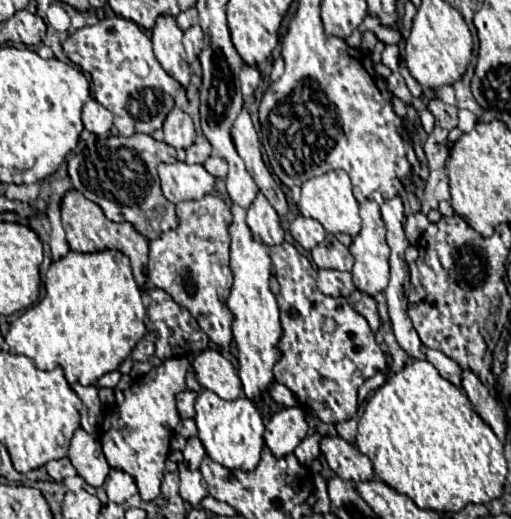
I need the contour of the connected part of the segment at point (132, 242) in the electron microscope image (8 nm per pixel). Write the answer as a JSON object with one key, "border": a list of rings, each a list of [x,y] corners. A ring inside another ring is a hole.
{"border":[[[71,189],[61,203],[61,217],[63,217],[63,229],[67,233],[67,243],[73,251],[77,253],[97,253],[97,251],[105,251],[105,249],[115,249],[121,251],[123,255],[129,257],[131,261],[131,269],[133,269],[133,277],[135,283],[139,285],[139,289],[145,293],[145,267],[147,267],[147,257],[149,257],[149,243],[145,237],[141,237],[133,225],[129,223],[113,223],[109,221],[103,211],[93,205],[93,201],[81,197],[81,193],[77,193],[75,189]]]}

